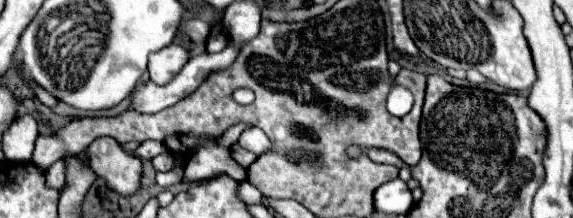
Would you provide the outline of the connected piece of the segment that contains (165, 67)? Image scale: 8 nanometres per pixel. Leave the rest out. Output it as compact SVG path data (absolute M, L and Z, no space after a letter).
M171 44L155 54L151 54L149 60L149 76L155 84L167 84L173 80L173 76L179 74L179 70L189 62L187 48L179 44Z

